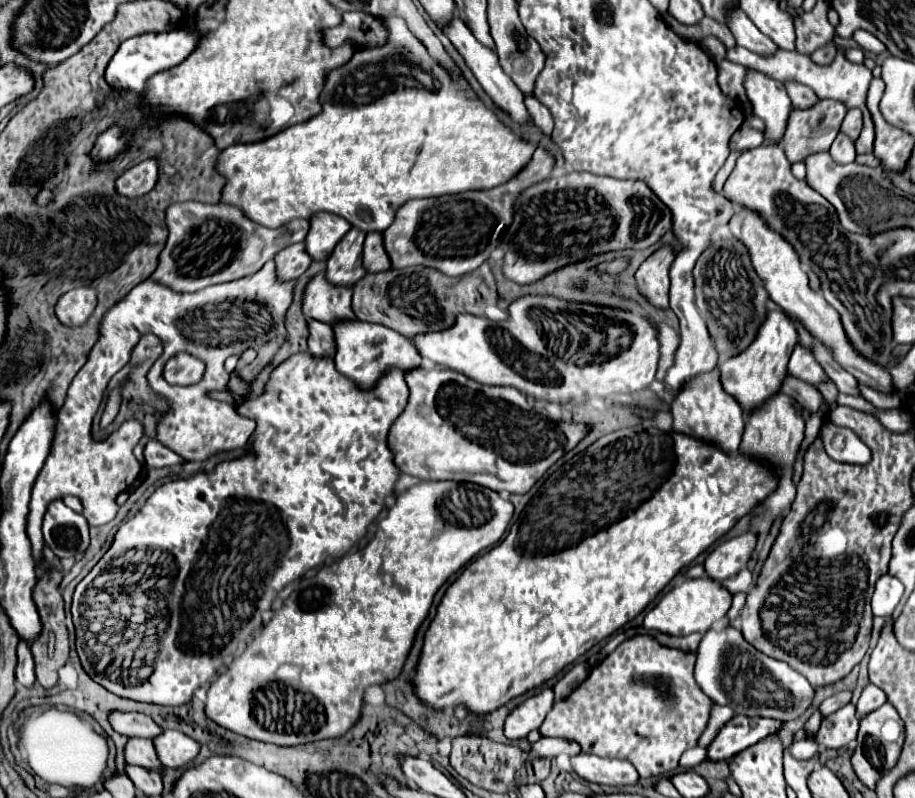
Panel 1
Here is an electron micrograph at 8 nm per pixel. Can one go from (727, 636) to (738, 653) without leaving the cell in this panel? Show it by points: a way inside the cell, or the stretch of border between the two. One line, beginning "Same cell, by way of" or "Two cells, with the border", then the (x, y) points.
Same cell, by way of (733, 643)

